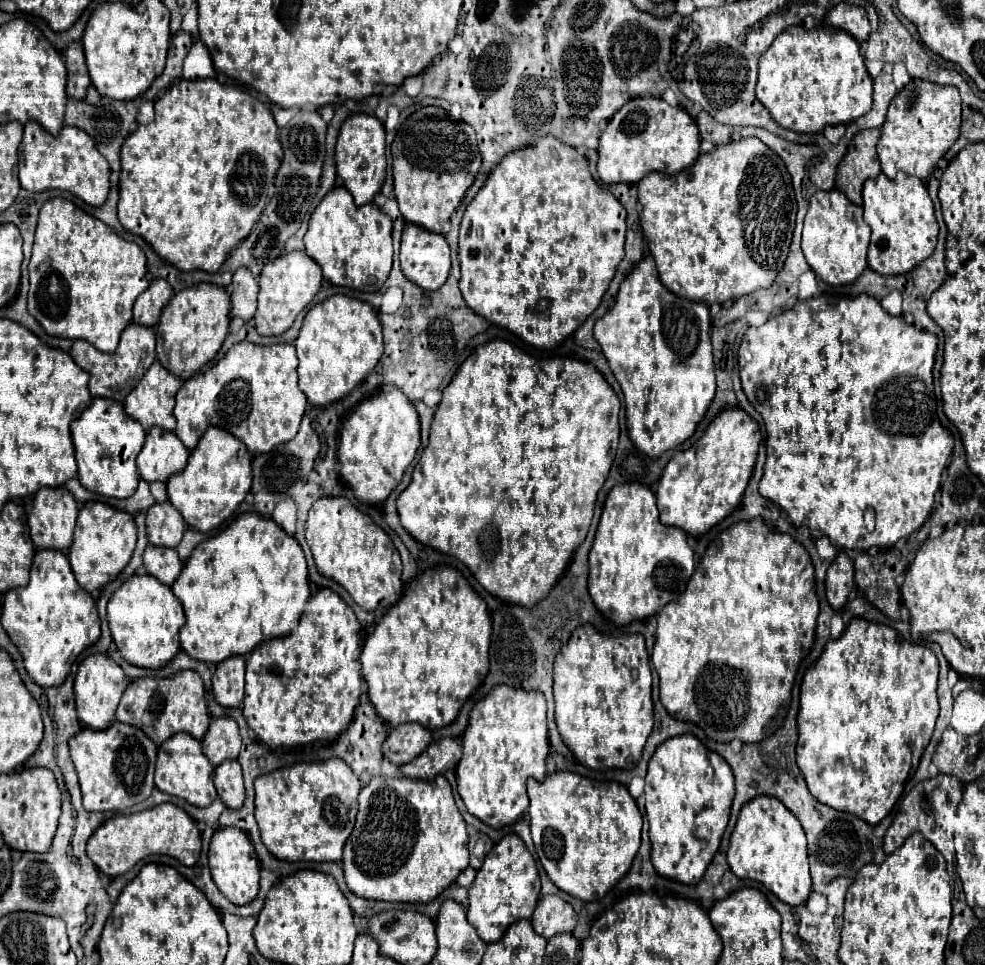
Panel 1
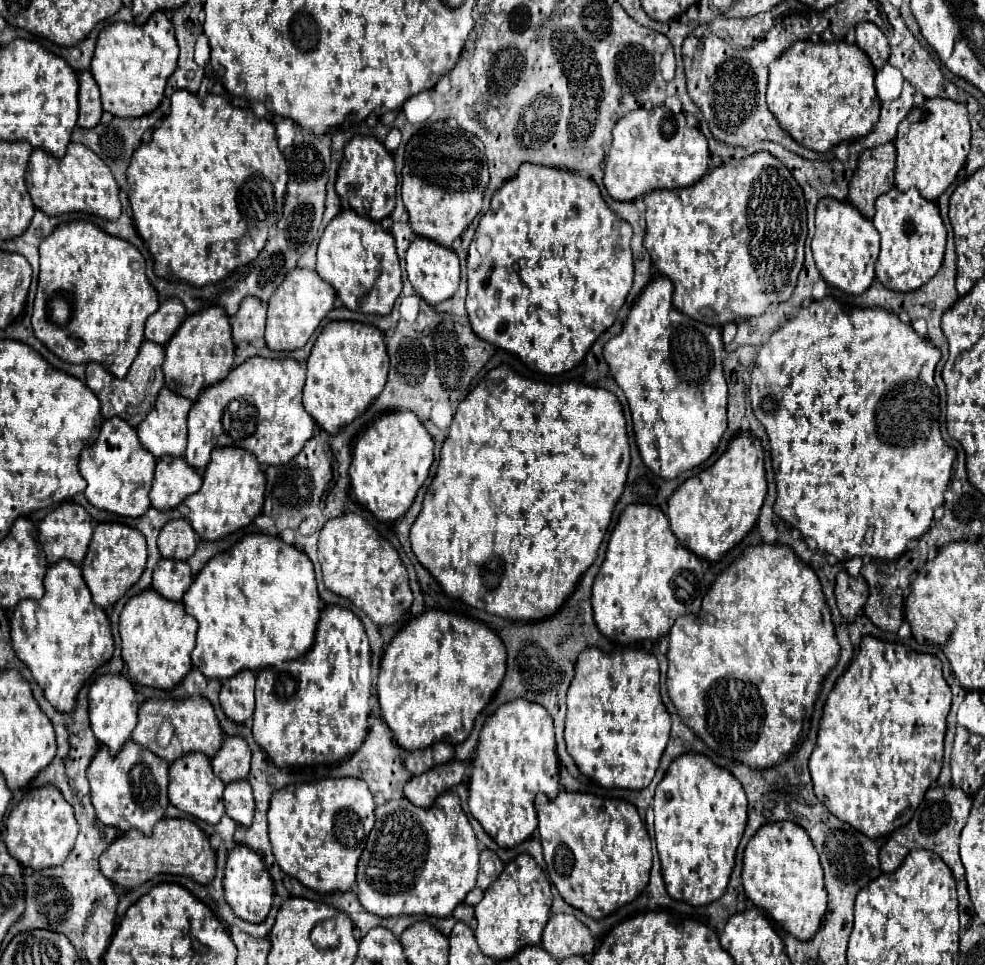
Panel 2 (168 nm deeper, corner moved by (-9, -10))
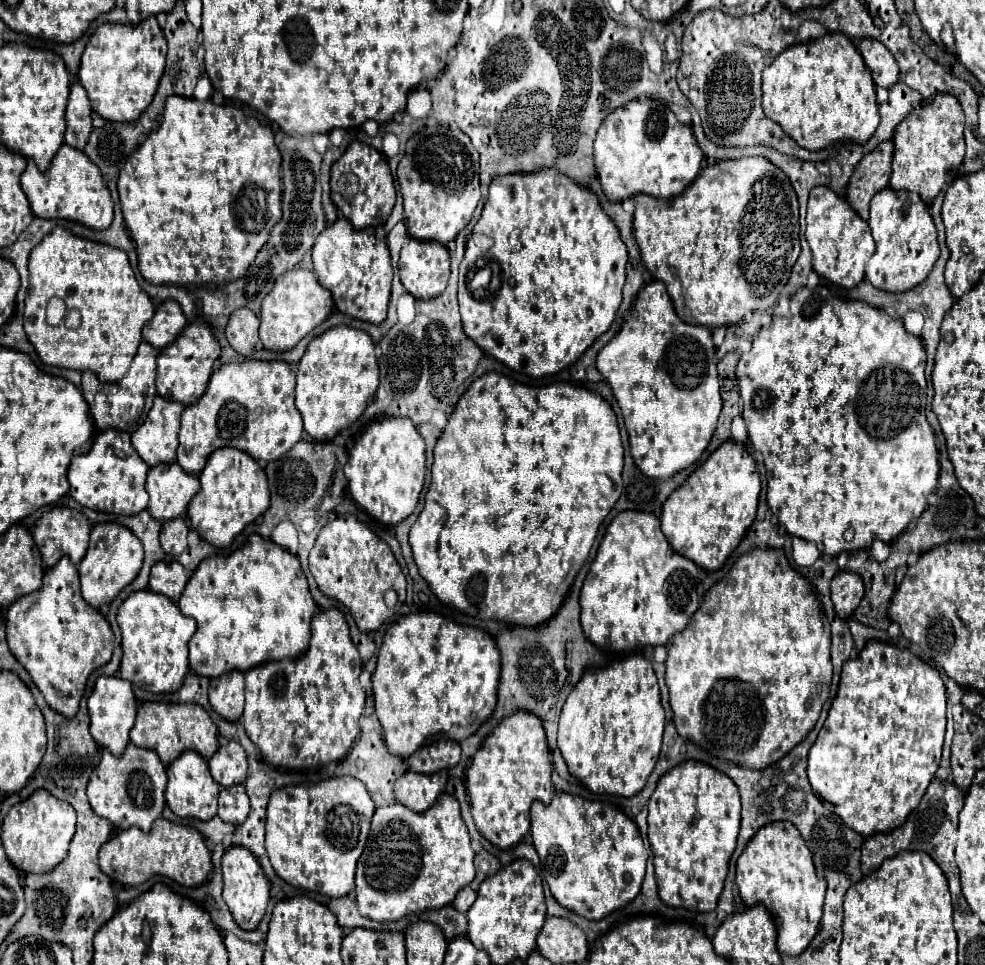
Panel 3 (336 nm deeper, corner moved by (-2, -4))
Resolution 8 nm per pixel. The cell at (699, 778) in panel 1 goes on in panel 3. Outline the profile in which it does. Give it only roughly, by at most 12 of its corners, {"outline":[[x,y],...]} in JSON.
{"outline":[[700,761],[648,801],[658,895],[714,911],[740,829],[732,779]]}

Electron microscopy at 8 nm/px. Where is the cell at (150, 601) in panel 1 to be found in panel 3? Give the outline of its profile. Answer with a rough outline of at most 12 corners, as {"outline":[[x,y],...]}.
{"outline":[[148,589],[118,609],[118,677],[150,693],[184,683],[192,617]]}

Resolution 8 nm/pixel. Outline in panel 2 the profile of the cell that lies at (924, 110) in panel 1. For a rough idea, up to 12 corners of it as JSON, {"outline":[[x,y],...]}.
{"outline":[[925,99],[899,123],[895,187],[925,199],[969,153],[963,103]]}

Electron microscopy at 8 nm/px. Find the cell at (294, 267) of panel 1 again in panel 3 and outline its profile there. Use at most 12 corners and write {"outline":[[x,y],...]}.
{"outline":[[306,269],[276,279],[260,341],[290,351],[330,313],[332,295]]}

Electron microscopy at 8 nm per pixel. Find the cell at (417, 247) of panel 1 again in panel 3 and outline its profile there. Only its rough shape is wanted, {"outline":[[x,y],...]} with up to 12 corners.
{"outline":[[410,237],[400,279],[416,299],[446,289],[450,255],[444,245]]}

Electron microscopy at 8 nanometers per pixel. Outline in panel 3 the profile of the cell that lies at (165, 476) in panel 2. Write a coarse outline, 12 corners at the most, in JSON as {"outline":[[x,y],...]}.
{"outline":[[178,463],[152,467],[146,479],[150,517],[182,517],[198,477]]}

